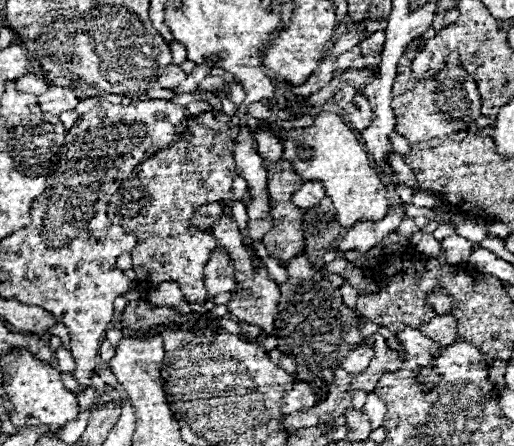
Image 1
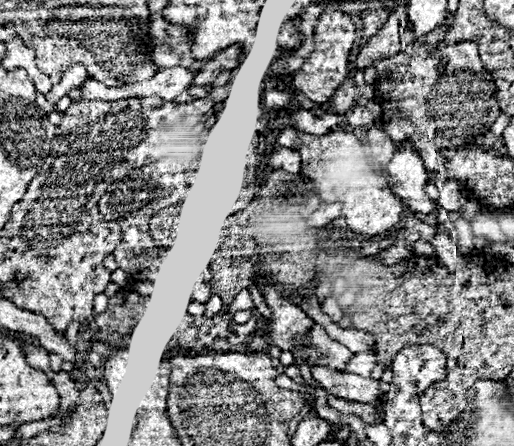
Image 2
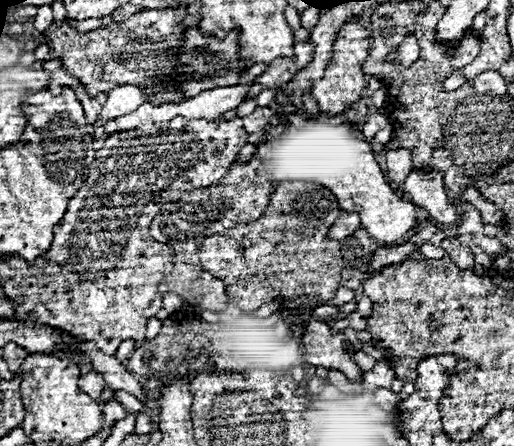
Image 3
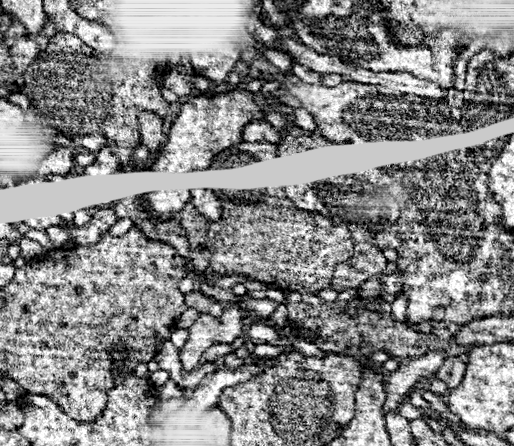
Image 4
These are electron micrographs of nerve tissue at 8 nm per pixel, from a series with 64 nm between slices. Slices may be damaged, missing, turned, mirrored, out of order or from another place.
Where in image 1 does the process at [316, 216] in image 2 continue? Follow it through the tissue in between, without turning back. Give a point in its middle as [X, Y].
[311, 194]

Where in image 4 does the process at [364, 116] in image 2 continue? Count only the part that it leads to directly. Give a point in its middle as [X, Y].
[173, 82]

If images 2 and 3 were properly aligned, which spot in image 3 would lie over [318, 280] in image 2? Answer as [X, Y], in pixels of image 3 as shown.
[344, 293]

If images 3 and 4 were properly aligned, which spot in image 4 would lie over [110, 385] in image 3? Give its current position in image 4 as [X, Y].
[439, 371]

